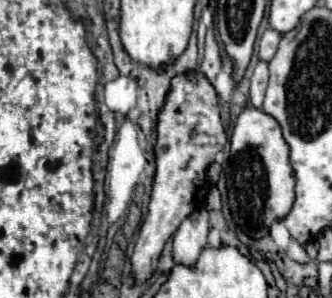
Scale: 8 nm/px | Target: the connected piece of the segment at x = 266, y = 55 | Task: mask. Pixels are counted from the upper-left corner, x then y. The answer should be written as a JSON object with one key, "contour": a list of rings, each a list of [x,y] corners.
{"contour":[[[267,28],[265,34],[261,36],[261,42],[259,42],[259,60],[269,62],[277,52],[277,44],[279,44],[279,34],[275,30]]]}

